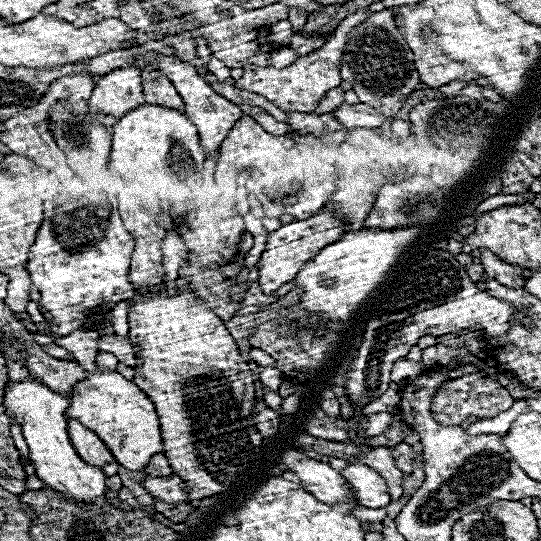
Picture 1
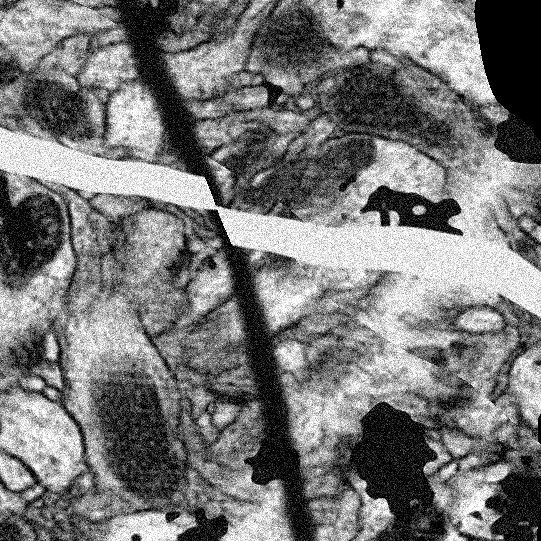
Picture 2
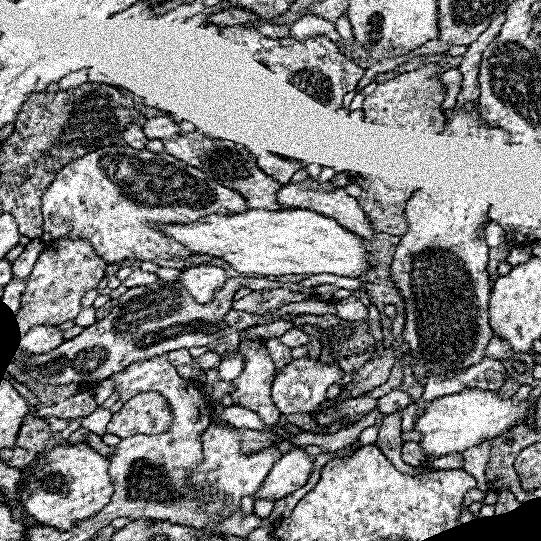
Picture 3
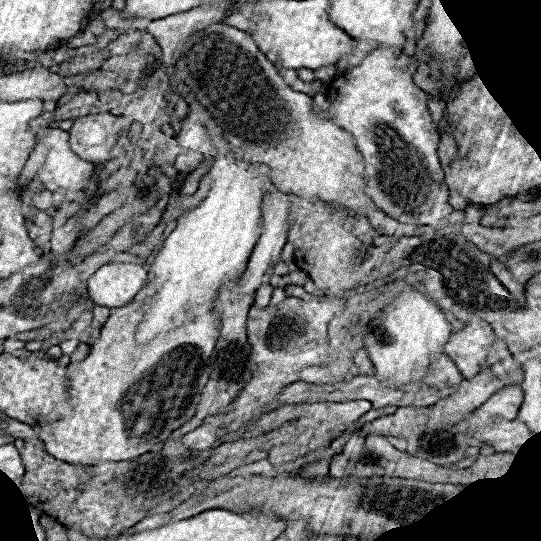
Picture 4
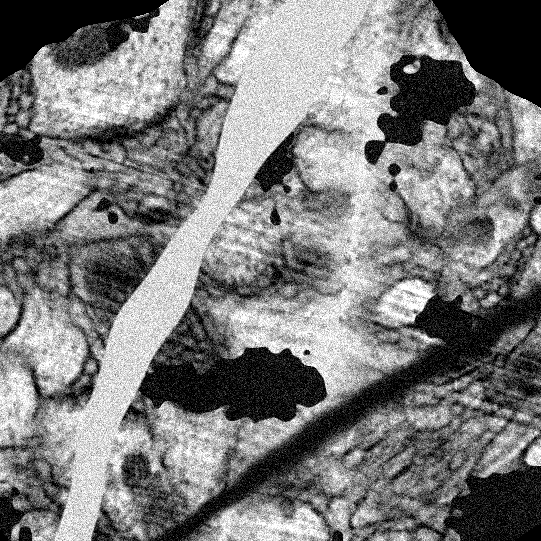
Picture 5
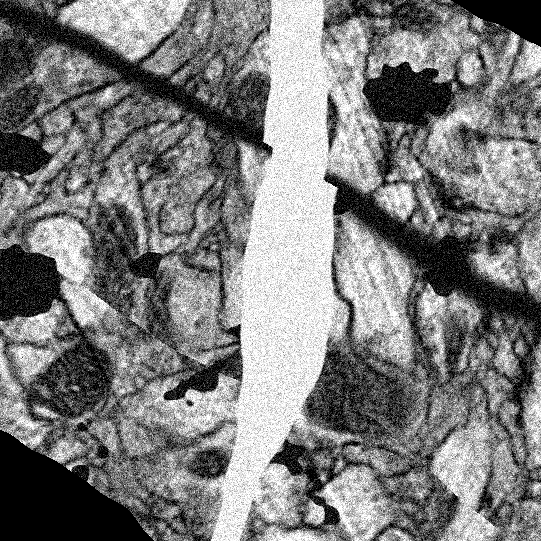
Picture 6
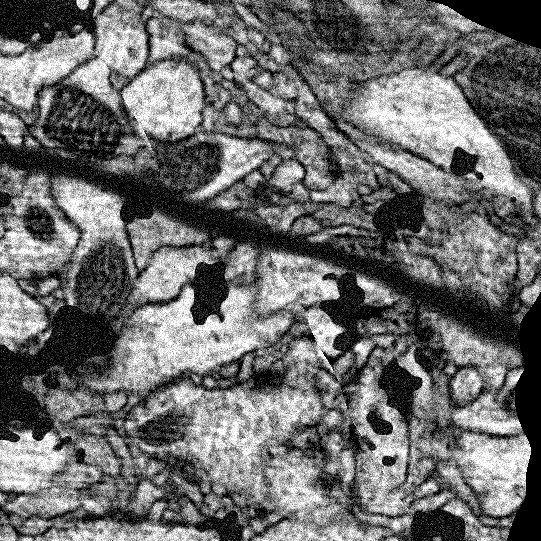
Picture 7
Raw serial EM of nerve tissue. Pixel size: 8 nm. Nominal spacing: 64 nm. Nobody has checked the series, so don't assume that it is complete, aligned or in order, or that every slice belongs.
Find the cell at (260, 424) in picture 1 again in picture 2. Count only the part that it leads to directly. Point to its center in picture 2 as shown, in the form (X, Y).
(197, 457)

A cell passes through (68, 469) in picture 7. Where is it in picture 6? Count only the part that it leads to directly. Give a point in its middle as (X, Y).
(479, 409)

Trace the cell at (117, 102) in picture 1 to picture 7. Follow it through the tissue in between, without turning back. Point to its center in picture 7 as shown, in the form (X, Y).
(121, 43)

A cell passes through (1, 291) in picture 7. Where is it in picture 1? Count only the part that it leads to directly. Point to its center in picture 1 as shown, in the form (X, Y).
(112, 406)

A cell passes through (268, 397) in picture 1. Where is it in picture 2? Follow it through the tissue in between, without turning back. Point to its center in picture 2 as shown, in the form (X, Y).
(211, 433)

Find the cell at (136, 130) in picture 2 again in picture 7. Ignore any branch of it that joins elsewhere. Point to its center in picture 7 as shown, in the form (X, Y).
(166, 99)

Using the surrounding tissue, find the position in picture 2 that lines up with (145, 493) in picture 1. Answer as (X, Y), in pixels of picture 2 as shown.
(66, 515)

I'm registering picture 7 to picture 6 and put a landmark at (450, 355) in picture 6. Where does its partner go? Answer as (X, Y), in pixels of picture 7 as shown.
(143, 431)

